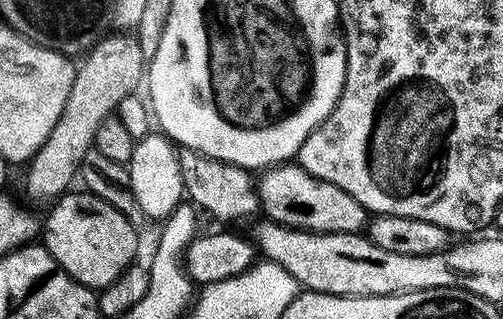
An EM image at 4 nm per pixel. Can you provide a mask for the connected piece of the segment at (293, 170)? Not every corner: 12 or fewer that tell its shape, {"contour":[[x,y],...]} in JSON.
{"contour":[[298,163],[262,170],[262,212],[310,233],[359,233],[353,195]]}

